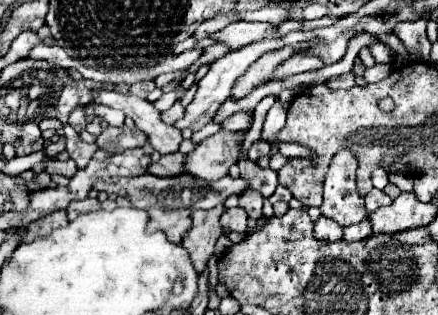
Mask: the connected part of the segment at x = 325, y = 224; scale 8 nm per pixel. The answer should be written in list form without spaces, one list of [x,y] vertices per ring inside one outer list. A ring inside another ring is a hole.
[[[320,217],[316,223],[314,223],[314,237],[316,239],[322,239],[322,241],[338,241],[342,239],[342,227],[338,227],[338,223],[334,223],[334,219],[328,219],[328,217]]]

